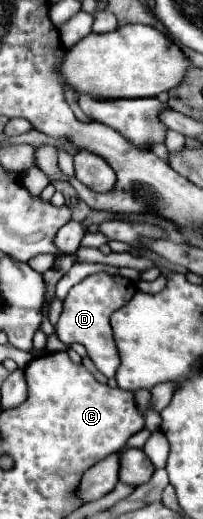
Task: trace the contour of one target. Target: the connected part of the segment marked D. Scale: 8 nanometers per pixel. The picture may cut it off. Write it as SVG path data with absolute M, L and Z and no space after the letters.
M93 273L93 275L85 277L81 283L77 283L67 293L67 297L63 301L63 311L61 311L61 317L59 317L57 325L55 325L57 337L67 345L81 343L87 349L87 353L89 353L91 361L95 363L95 367L105 377L113 377L115 369L119 367L119 355L115 351L115 341L113 341L109 317L111 317L113 311L117 311L119 307L129 303L135 293L137 293L135 281L125 279L121 275Z

